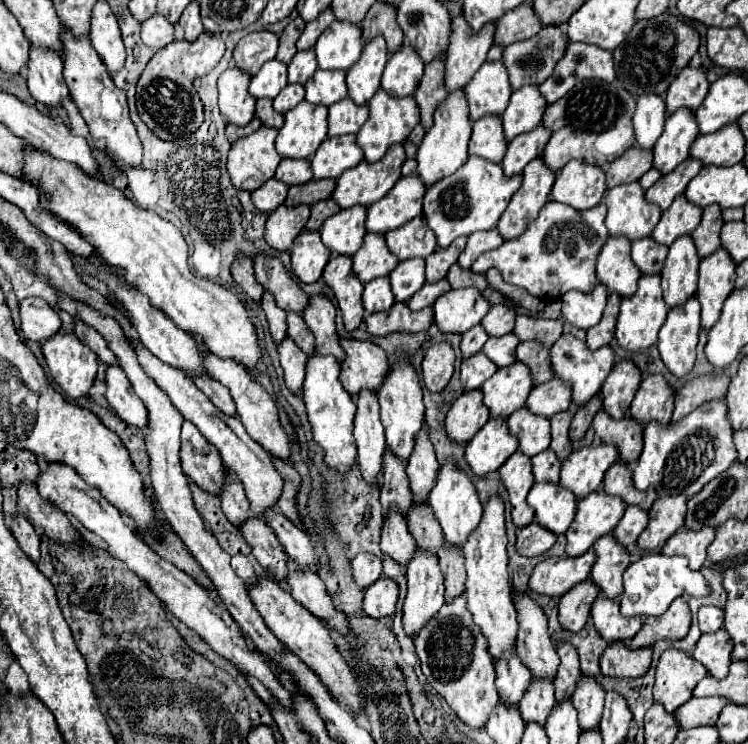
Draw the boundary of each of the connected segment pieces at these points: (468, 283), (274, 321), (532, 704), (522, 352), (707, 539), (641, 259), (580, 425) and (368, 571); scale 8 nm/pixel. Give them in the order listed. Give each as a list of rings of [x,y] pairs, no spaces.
[[[454,263],[448,271],[448,281],[452,289],[462,289],[462,287],[472,287],[474,285],[474,273],[472,269],[460,269],[458,263]]]
[[[264,291],[264,295],[262,295],[262,309],[270,323],[270,333],[272,333],[274,341],[280,343],[286,337],[286,311],[282,311],[276,305],[272,293],[268,293],[268,291]]]
[[[532,677],[530,685],[528,685],[528,693],[524,693],[524,697],[520,699],[520,713],[522,719],[528,721],[536,721],[540,725],[546,723],[550,709],[554,705],[554,685],[552,681],[536,681],[536,677]]]
[[[524,341],[516,349],[516,357],[518,361],[524,361],[532,369],[534,385],[546,383],[554,377],[552,367],[550,367],[550,347],[546,347],[544,343]]]
[[[680,527],[664,545],[664,553],[666,555],[684,555],[690,561],[690,569],[698,571],[704,561],[706,561],[706,549],[714,539],[714,531],[712,527],[704,527],[700,531],[690,531]]]
[[[652,237],[632,243],[632,261],[642,273],[660,273],[666,255],[668,247],[656,243]]]
[[[598,393],[596,397],[592,397],[592,401],[588,401],[588,405],[582,405],[580,409],[576,409],[572,425],[570,425],[570,439],[578,441],[584,437],[584,433],[590,429],[594,415],[602,409],[602,395]]]
[[[358,553],[352,559],[352,571],[354,571],[356,583],[366,589],[382,575],[382,559],[372,553]]]

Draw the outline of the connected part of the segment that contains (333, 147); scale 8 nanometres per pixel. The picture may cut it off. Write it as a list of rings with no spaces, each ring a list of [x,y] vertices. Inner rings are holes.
[[[328,137],[312,155],[312,171],[316,179],[338,179],[342,171],[356,167],[364,159],[356,137]]]

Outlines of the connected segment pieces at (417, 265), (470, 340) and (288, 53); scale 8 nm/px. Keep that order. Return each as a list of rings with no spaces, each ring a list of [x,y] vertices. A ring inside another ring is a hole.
[[[424,259],[400,261],[390,273],[390,283],[396,301],[408,301],[424,285]]]
[[[482,325],[472,327],[468,333],[462,335],[462,343],[460,343],[462,355],[464,355],[464,357],[472,357],[472,355],[476,355],[476,353],[484,347],[484,343],[486,343],[488,339],[490,339],[490,335],[484,331]]]
[[[296,17],[286,25],[286,29],[280,35],[280,47],[278,47],[276,59],[280,59],[282,63],[290,63],[290,59],[296,55],[296,41],[304,31],[304,25],[306,23],[302,17]]]

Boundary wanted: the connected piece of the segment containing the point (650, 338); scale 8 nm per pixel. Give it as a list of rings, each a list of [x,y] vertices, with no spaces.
[[[642,275],[638,281],[638,291],[632,297],[622,297],[618,325],[616,325],[616,339],[624,349],[630,351],[644,351],[650,345],[658,343],[658,331],[664,325],[668,315],[668,307],[664,305],[660,277],[658,275]]]

